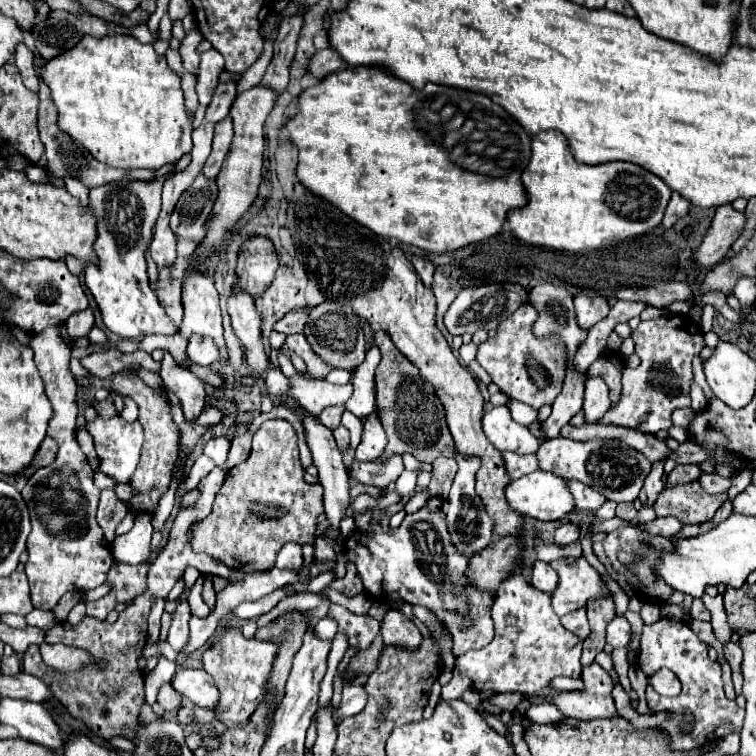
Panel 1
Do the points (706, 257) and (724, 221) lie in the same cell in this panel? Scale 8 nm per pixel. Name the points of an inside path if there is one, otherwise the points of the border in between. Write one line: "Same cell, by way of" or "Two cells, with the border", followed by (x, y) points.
Same cell, by way of (711, 240)

